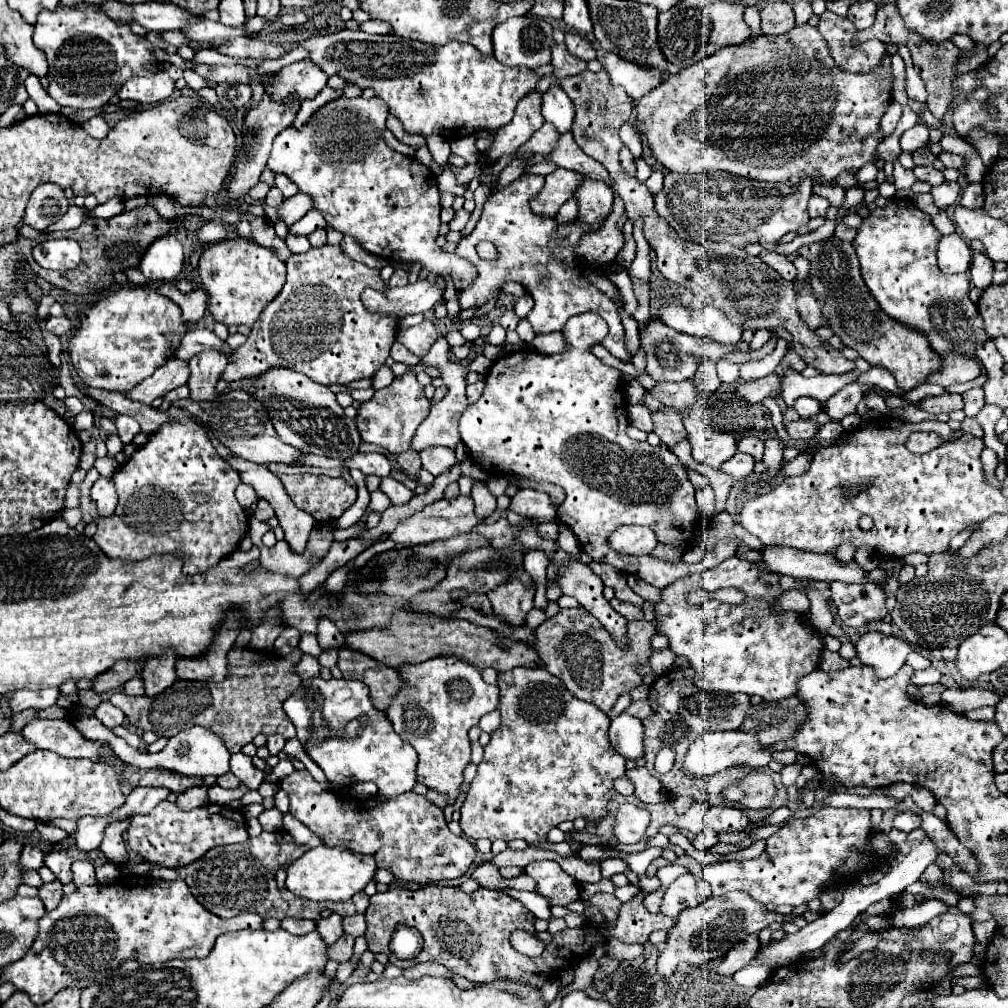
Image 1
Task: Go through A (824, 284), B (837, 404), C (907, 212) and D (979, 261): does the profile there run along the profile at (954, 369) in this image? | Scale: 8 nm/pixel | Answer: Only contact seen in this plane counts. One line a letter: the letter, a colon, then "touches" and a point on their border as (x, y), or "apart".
A: touches (935, 371)
B: apart
C: touches (959, 354)
D: apart

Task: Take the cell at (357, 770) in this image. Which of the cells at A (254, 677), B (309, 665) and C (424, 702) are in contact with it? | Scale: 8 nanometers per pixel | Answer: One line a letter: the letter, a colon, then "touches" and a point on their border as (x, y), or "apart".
A: touches (284, 710)
B: touches (311, 677)
C: touches (406, 741)

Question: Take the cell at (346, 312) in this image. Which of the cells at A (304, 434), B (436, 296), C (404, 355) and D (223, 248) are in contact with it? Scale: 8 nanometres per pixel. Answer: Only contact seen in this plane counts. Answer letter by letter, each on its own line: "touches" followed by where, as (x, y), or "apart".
A: touches (293, 371)
B: touches (369, 309)
C: touches (390, 348)
D: touches (273, 297)

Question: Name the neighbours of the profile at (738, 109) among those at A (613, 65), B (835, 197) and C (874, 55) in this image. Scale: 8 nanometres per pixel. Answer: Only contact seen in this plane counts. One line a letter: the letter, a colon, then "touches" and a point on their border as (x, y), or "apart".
A: touches (649, 91)
B: touches (821, 185)
C: touches (838, 64)

